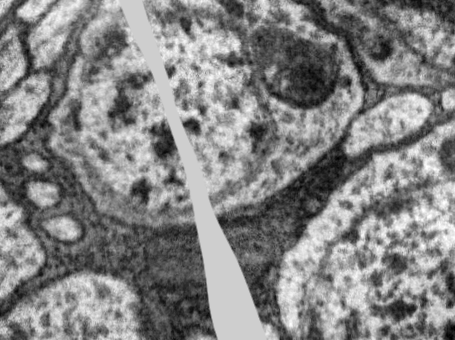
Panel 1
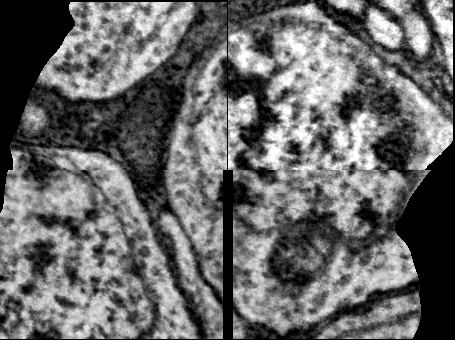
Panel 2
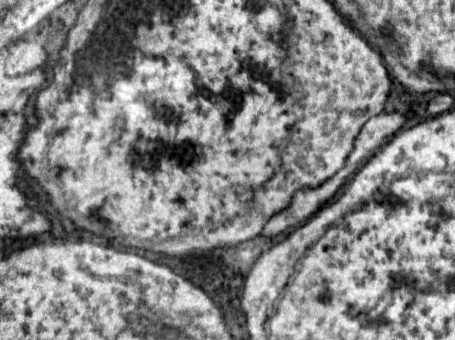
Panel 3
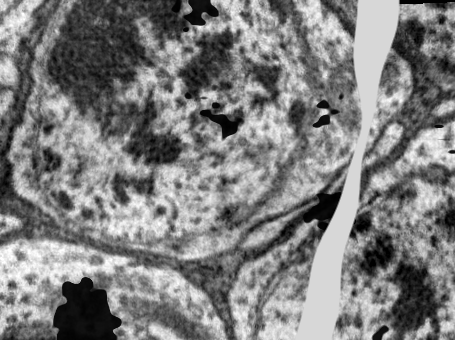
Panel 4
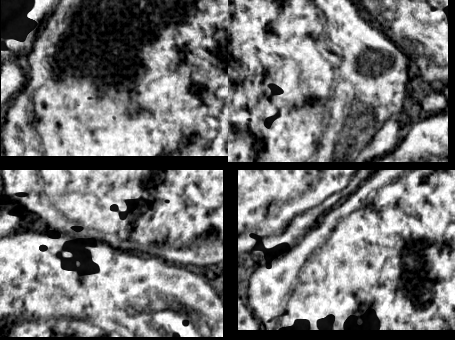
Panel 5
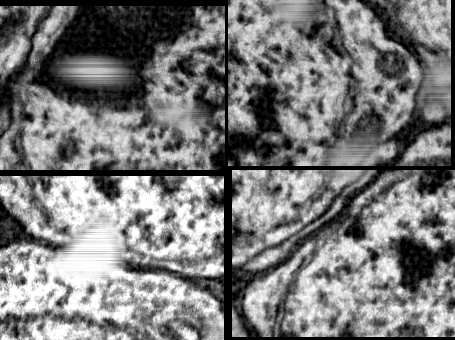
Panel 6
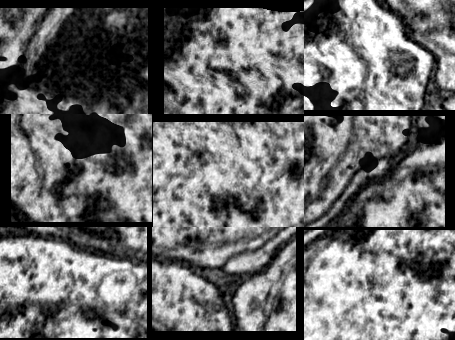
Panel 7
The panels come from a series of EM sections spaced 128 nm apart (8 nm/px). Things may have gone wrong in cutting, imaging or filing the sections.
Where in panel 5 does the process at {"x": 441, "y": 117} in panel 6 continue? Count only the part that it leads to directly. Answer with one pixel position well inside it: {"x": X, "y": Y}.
{"x": 435, "y": 103}

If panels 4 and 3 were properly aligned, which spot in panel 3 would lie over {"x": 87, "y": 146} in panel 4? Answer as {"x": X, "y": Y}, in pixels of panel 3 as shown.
{"x": 93, "y": 147}

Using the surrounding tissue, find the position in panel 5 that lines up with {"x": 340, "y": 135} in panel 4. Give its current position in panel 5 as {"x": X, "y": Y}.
{"x": 337, "y": 127}

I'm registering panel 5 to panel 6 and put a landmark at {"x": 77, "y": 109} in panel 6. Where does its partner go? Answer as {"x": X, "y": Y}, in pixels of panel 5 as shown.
{"x": 81, "y": 88}

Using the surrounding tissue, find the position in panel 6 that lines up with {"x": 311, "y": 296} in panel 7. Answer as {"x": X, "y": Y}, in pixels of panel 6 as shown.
{"x": 315, "y": 289}

